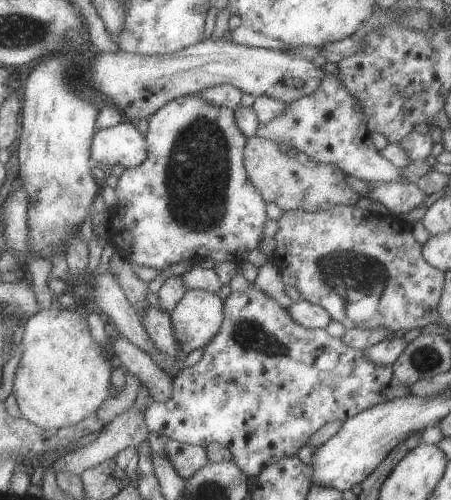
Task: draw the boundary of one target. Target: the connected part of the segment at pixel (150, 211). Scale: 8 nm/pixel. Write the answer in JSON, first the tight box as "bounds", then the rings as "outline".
{"bounds":[109,92,270,270],"outline":[[[199,92],[170,101],[148,123],[150,158],[142,166],[125,169],[115,187],[118,201],[110,208],[109,239],[115,251],[135,265],[159,270],[193,257],[214,262],[231,261],[232,257],[245,261],[243,255],[258,249],[265,239],[265,223],[270,218],[267,201],[250,180],[244,164],[248,137],[239,129],[235,110],[211,103]]]}

